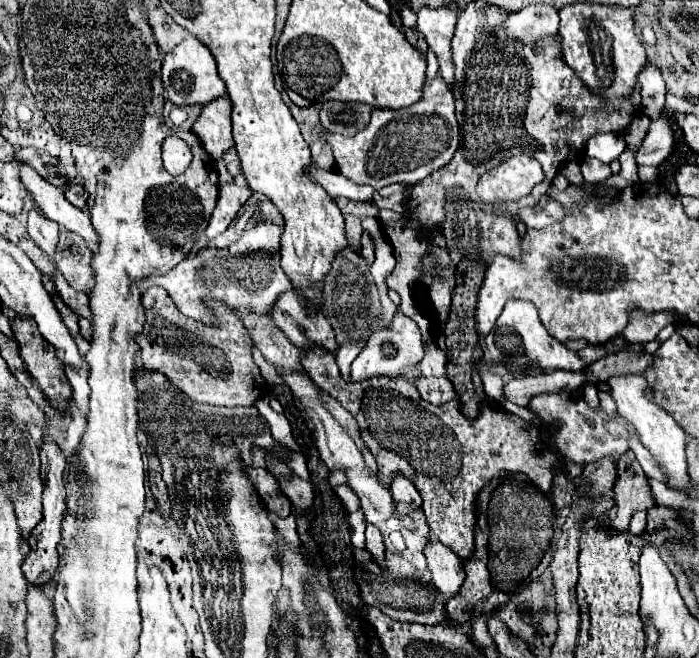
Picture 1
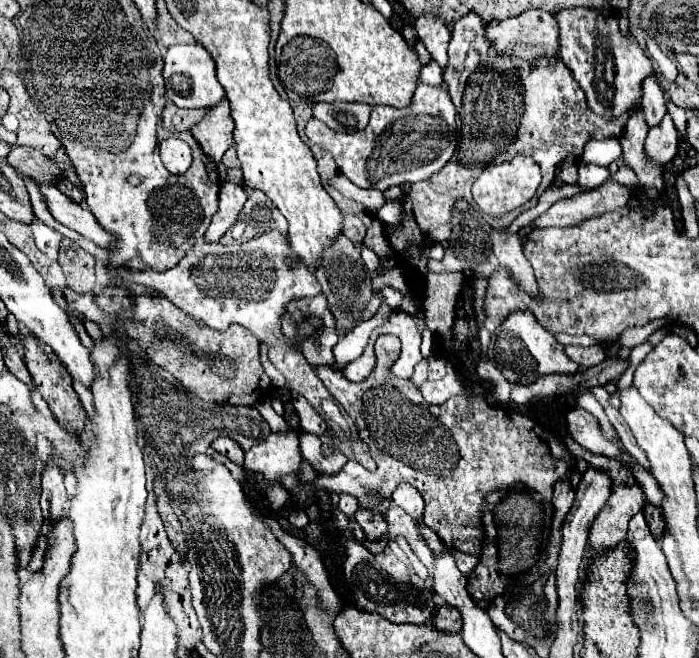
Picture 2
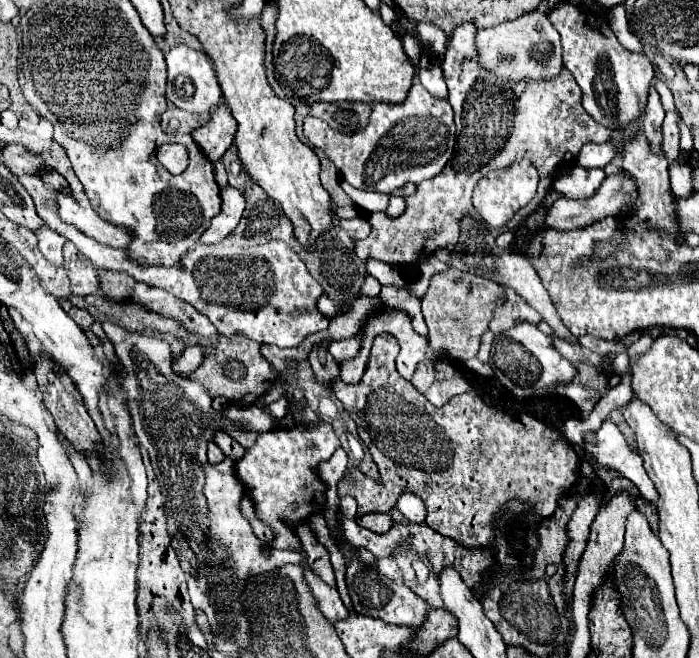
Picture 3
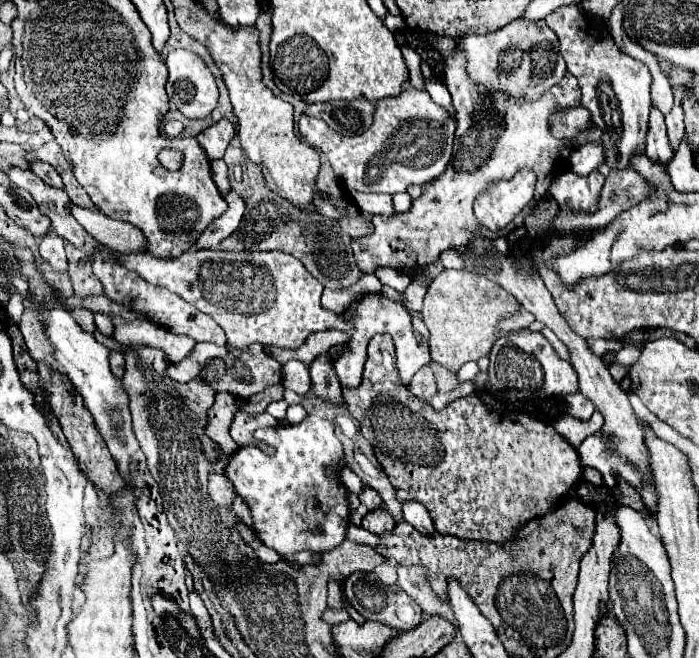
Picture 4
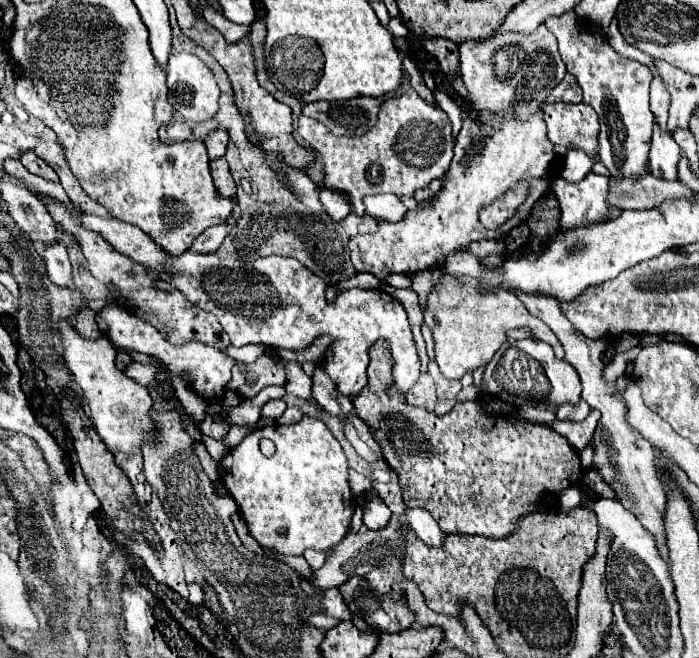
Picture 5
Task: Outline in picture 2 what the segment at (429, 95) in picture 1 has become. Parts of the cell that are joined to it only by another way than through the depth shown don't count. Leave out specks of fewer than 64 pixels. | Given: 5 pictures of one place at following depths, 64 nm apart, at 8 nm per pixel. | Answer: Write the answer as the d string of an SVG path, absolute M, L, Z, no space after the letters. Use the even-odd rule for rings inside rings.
M418 84L412 104L406 108L374 106L370 124L362 132L342 134L328 128L324 122L312 118L306 124L306 136L310 142L328 150L334 156L336 166L348 180L360 188L376 188L380 192L390 186L414 184L428 180L432 174L444 168L456 150L456 110L448 90Z

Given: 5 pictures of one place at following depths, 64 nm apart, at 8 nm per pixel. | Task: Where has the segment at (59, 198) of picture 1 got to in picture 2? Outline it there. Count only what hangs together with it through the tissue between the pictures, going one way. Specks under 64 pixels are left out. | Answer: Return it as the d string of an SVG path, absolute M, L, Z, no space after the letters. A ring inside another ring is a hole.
M42 184L42 194L46 198L46 204L48 204L52 216L60 224L68 226L70 230L76 230L78 234L90 238L94 244L98 244L102 248L112 244L112 232L104 232L104 228L100 228L100 224L96 224L96 218L92 216L90 210L86 210L80 204L76 204L74 200L70 200L56 186Z

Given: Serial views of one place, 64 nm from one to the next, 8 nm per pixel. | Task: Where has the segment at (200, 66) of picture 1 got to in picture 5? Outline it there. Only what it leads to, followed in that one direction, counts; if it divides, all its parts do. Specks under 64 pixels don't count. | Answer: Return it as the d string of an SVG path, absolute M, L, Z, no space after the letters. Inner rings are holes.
M186 52L172 54L166 72L168 72L168 100L182 118L190 122L204 122L216 116L220 88L212 76L212 70L198 56Z

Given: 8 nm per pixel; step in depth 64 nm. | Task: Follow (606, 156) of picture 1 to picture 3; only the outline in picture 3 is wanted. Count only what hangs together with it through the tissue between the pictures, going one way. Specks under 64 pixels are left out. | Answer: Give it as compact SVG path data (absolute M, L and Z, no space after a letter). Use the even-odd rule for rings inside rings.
M588 142L576 156L576 164L580 164L582 168L604 168L608 162L612 162L614 156L616 156L616 148L612 144Z

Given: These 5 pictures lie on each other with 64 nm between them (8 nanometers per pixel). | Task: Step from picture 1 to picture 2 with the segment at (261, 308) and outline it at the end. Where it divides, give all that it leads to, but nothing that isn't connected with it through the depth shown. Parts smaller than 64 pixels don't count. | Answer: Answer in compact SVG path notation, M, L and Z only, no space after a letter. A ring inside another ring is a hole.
M266 232L246 244L194 244L168 272L128 272L128 268L110 268L110 274L162 292L174 306L214 330L240 324L260 342L290 344L290 338L282 332L286 306L296 298L320 294L320 284L314 274L308 272L304 264L288 264L290 256L292 248L288 248L286 236Z

